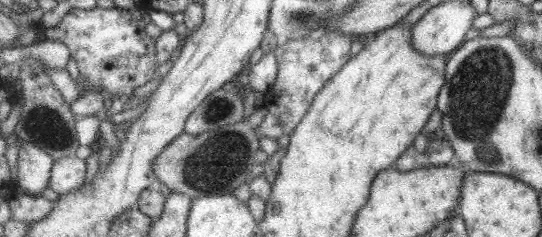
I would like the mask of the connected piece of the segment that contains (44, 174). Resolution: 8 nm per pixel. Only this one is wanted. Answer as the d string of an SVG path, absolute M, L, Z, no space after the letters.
M19 139L16 189L28 195L39 195L47 187L52 162L53 159L44 150Z

